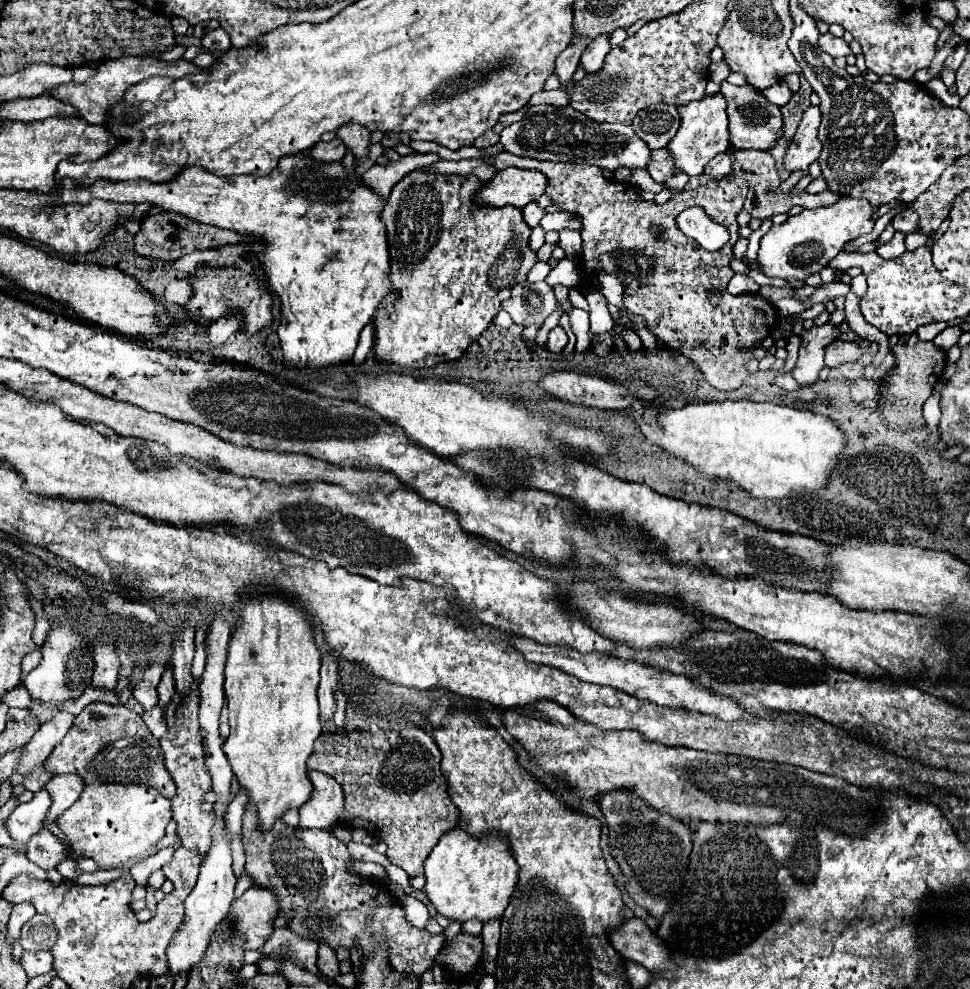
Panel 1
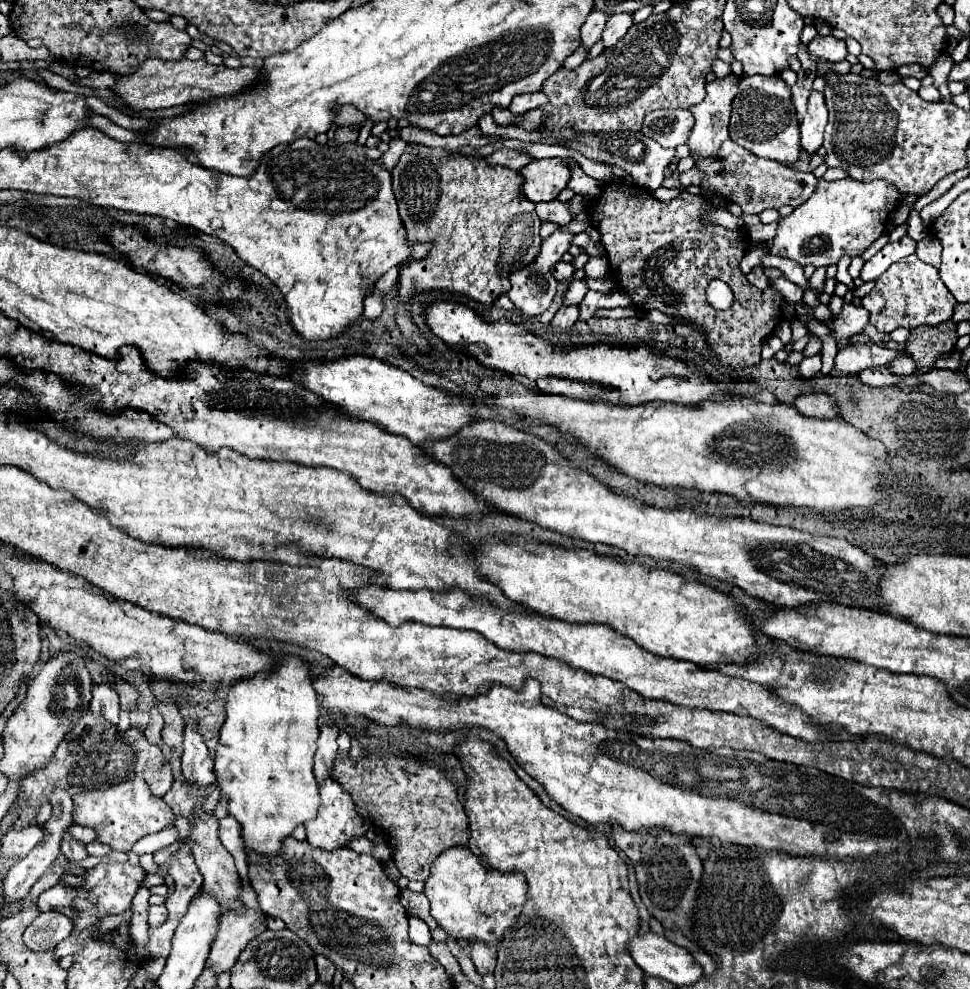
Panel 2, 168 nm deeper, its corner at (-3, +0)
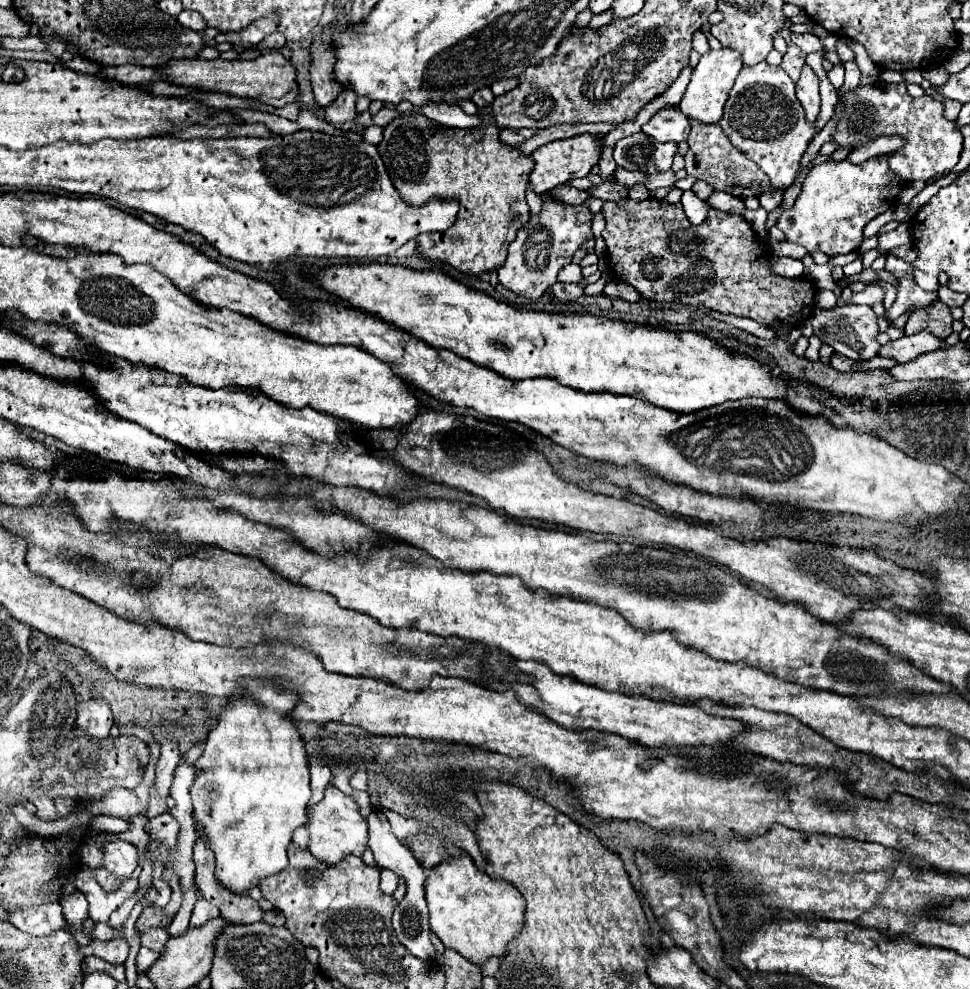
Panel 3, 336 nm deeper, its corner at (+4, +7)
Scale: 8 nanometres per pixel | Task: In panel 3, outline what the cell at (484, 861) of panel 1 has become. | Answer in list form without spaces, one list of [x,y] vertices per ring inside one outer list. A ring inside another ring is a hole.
[[[470,856],[450,858],[446,864],[438,864],[428,870],[426,878],[426,900],[430,908],[430,926],[432,932],[442,940],[442,944],[450,950],[456,950],[472,964],[484,964],[488,958],[502,958],[506,954],[508,942],[522,930],[524,926],[524,898],[512,888],[512,884],[496,882],[488,874],[482,874]]]

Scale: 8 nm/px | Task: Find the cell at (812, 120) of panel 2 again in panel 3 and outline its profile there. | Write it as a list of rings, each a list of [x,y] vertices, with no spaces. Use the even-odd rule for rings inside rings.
[[[804,64],[802,72],[800,72],[800,80],[796,82],[796,96],[802,102],[804,110],[806,110],[806,118],[810,122],[816,120],[816,116],[820,114],[820,92],[818,92],[820,80],[816,76],[816,72]]]

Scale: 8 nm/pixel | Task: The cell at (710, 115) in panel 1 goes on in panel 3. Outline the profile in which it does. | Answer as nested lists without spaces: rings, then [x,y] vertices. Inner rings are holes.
[[[722,48],[722,50],[710,50],[708,54],[704,54],[698,62],[698,66],[694,68],[692,72],[692,80],[684,92],[684,98],[682,102],[678,104],[678,108],[690,116],[690,118],[696,118],[704,124],[718,124],[720,116],[722,116],[722,108],[724,108],[724,102],[728,98],[728,92],[732,90],[734,86],[734,80],[738,76],[738,72],[742,70],[742,58],[740,58],[740,52],[736,50],[730,50],[730,48]]]

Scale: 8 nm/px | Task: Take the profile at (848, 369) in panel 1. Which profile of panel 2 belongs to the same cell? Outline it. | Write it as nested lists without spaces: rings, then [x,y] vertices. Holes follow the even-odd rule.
[[[879,367],[879,369],[865,369],[859,373],[859,379],[865,385],[873,385],[873,387],[883,387],[883,385],[895,385],[899,379],[887,369],[887,367]]]

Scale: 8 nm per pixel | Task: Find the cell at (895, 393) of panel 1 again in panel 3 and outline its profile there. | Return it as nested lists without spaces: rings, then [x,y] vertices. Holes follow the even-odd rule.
[[[934,302],[930,308],[916,310],[906,322],[906,334],[916,334],[920,330],[928,330],[940,338],[948,338],[952,334],[950,308],[946,304]]]

